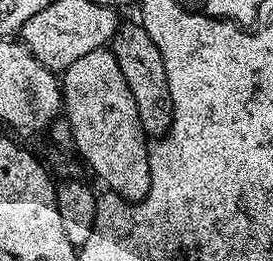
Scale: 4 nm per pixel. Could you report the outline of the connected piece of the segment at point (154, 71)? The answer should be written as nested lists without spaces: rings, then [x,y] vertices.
[[[133,21],[118,26],[113,37],[111,50],[115,61],[119,61],[119,69],[123,69],[123,77],[127,77],[127,89],[131,89],[131,97],[135,97],[135,109],[139,109],[139,125],[150,140],[156,141],[169,134],[173,120],[171,105],[171,85],[167,85],[167,69],[163,69],[163,57],[145,32],[140,22]]]

